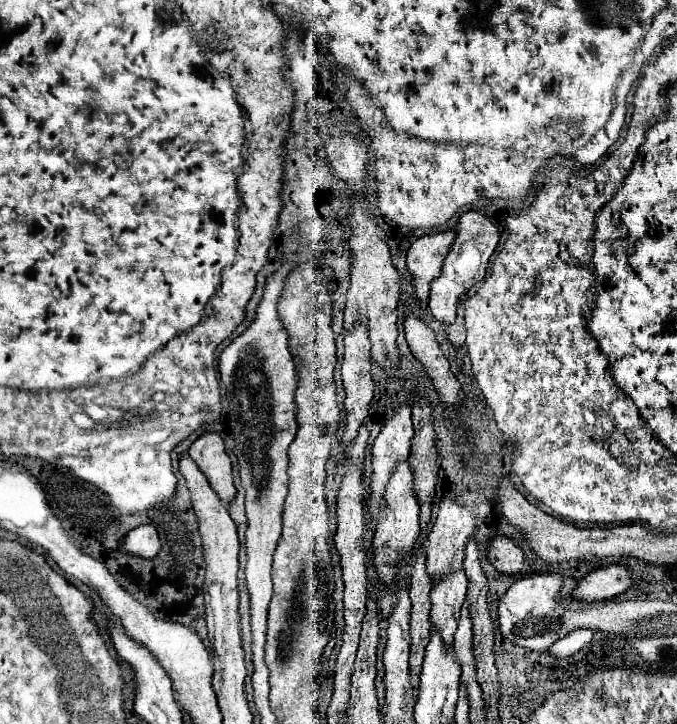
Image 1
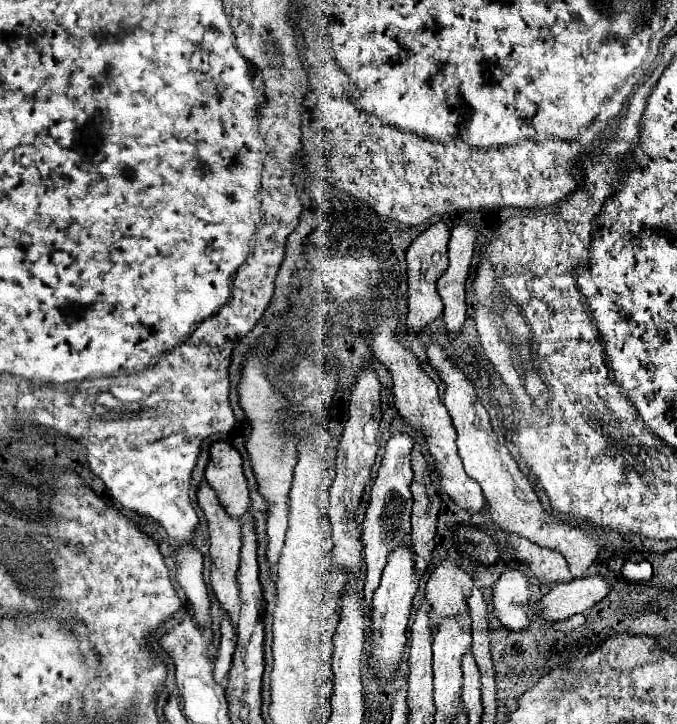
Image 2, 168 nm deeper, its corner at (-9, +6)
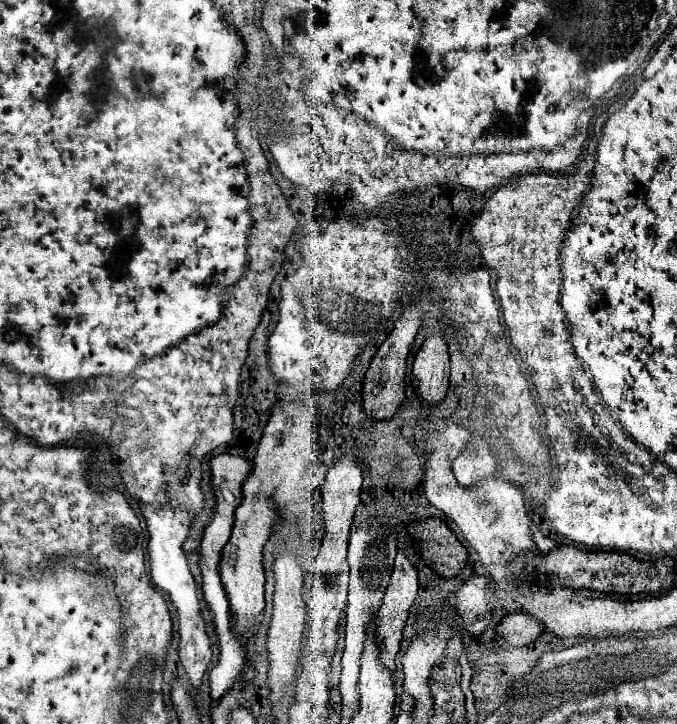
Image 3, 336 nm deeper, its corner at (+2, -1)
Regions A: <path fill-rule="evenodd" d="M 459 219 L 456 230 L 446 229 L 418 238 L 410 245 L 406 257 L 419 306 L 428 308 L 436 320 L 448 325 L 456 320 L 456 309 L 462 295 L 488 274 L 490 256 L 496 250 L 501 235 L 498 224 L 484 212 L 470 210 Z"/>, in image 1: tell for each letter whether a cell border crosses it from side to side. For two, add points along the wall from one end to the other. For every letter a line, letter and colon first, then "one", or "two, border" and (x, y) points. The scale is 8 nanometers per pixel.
A: two, border (456, 230), (455, 238), (441, 265), (441, 271), (430, 284), (428, 307)

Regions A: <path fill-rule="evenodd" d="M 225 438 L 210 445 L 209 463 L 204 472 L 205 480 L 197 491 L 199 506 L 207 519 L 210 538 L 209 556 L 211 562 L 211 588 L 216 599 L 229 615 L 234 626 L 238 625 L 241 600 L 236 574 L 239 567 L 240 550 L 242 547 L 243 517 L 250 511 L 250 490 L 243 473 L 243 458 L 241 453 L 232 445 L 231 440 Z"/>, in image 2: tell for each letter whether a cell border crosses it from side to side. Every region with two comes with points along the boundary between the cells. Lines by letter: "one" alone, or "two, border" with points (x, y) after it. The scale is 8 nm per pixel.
A: two, border (204, 480), (210, 485), (222, 507), (231, 516), (242, 518)

